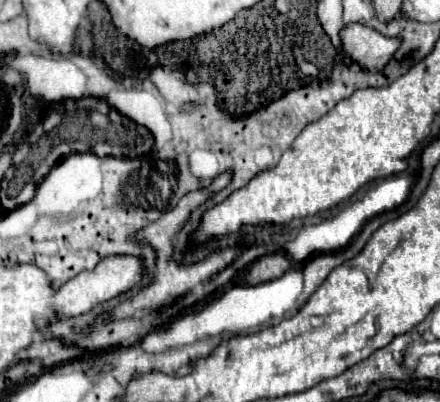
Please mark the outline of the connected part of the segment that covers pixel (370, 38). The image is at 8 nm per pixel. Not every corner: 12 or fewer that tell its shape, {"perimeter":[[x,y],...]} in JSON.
{"perimeter":[[360,23],[340,31],[346,53],[382,71],[400,47]]}

